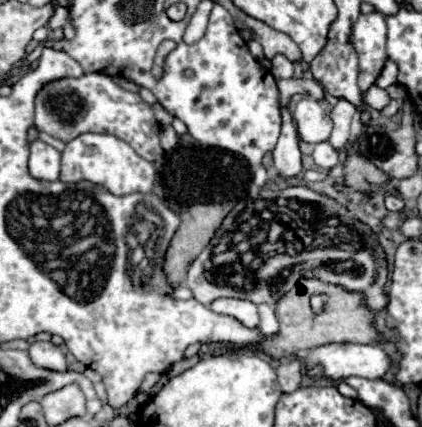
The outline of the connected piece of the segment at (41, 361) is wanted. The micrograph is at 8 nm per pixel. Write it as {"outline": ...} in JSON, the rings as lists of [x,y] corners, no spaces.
{"outline":[[[37,341],[37,343],[31,345],[29,355],[31,355],[31,361],[33,361],[37,367],[51,369],[51,371],[67,371],[65,355],[63,355],[63,351],[61,351],[57,345],[53,345],[53,343]]]}

